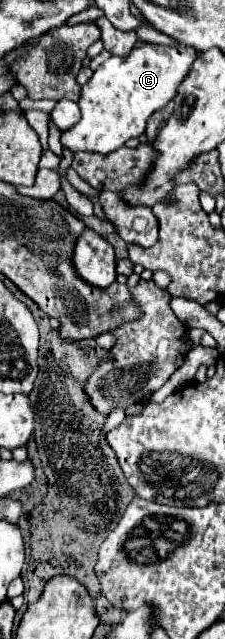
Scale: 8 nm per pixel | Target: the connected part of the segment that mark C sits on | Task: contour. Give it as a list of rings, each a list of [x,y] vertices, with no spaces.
[[[140,43],[126,57],[110,57],[100,65],[92,79],[82,85],[80,111],[82,119],[78,127],[62,133],[62,145],[76,151],[110,153],[122,147],[128,139],[140,137],[146,129],[146,121],[152,113],[164,109],[178,93],[180,83],[186,79],[198,53],[188,45],[168,47],[166,53],[158,53],[158,45]]]

